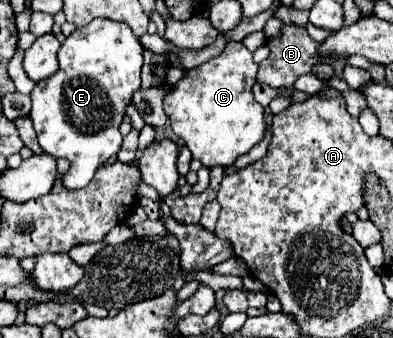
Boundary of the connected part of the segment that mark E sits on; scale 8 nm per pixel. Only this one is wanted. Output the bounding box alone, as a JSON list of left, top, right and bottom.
[30,18,142,188]

